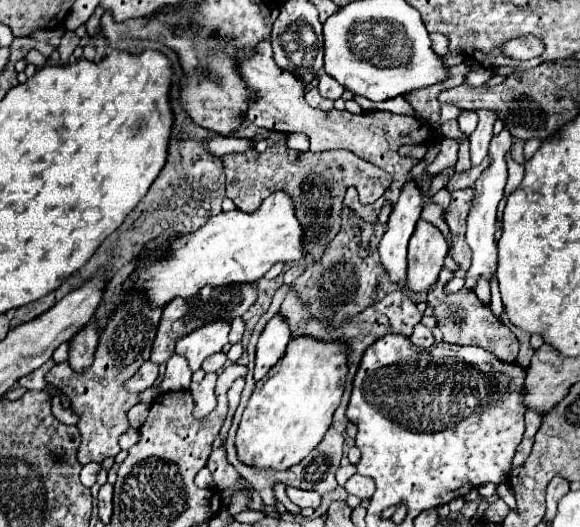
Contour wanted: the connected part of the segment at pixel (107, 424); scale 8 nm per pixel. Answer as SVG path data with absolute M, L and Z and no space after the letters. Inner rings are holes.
M130 293L126 305L120 307L116 315L112 315L108 327L100 335L96 357L88 371L76 375L68 363L60 363L54 365L46 375L46 381L58 387L62 395L70 399L72 409L80 415L78 429L82 435L82 443L78 449L78 461L82 465L92 461L102 463L106 457L116 457L120 453L118 437L128 431L126 415L138 403L138 393L130 393L128 389L124 389L124 383L140 369L144 361L150 359L152 339L162 315L162 309L148 311L148 307L140 303L140 299L144 299L140 293Z

